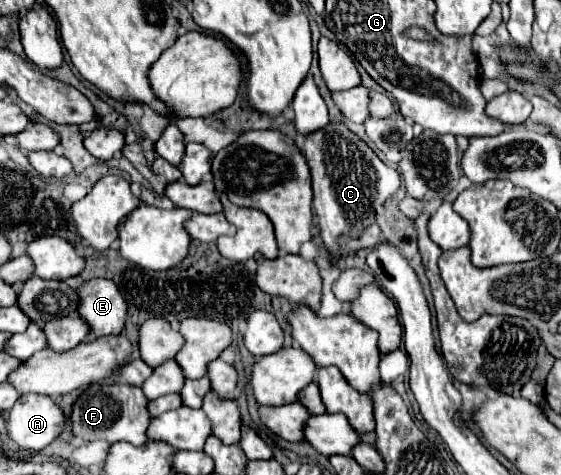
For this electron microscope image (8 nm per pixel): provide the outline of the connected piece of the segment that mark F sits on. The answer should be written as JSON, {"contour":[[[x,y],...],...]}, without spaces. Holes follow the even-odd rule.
{"contour":[[[95,383],[87,391],[83,391],[83,395],[73,405],[71,421],[73,421],[75,435],[85,441],[105,439],[109,443],[129,441],[133,445],[145,445],[151,415],[147,411],[147,397],[141,391],[141,387]],[[131,391],[133,391],[133,395],[131,395]]]}

